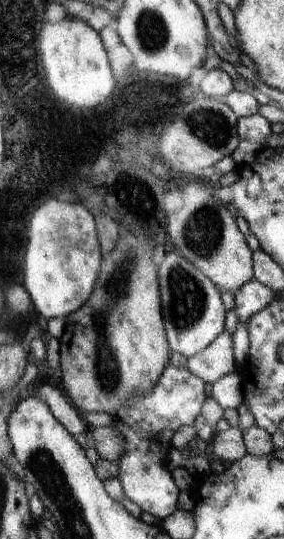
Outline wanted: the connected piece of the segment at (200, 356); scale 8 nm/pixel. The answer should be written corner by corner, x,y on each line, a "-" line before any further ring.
222,332
206,349
186,359
186,369
211,387
225,375
237,371
233,338

